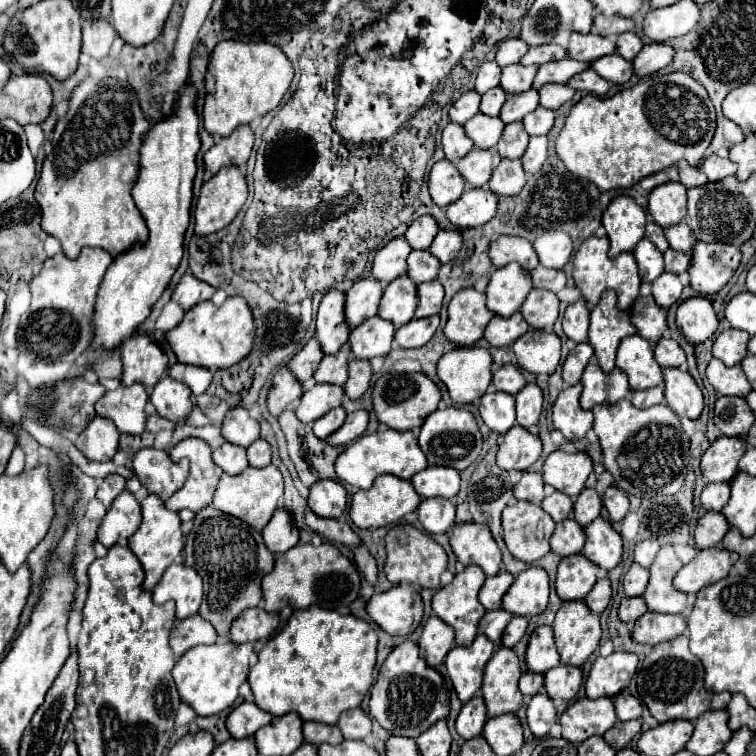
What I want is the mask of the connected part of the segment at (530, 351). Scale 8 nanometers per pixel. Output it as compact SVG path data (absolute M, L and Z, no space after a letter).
M529 329L513 343L517 365L529 373L551 375L561 359L561 339L553 331Z

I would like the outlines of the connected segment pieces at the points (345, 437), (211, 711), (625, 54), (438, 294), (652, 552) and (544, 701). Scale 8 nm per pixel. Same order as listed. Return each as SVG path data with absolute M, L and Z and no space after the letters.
M355 411L351 415L347 415L347 421L343 423L341 429L337 429L337 433L331 433L325 441L329 445L349 445L353 443L357 437L363 435L365 427L367 427L367 421L369 421L369 415L367 411Z
M221 641L213 645L199 645L189 649L173 667L173 677L183 703L187 703L197 715L207 717L229 709L239 693L239 685L249 673L249 655L253 653L251 643L235 645L231 641Z
M623 33L617 39L617 53L627 61L633 61L635 55L641 51L641 47L643 47L643 43L635 33Z
M437 279L421 283L417 287L417 311L415 311L417 319L437 315L441 311L441 305L443 305L443 285Z
M645 539L641 541L637 547L635 547L635 561L641 565L641 567L649 567L655 559L659 551L659 543L653 541L653 539Z
M537 693L527 707L527 725L535 737L545 737L549 727L557 721L555 705L545 693Z

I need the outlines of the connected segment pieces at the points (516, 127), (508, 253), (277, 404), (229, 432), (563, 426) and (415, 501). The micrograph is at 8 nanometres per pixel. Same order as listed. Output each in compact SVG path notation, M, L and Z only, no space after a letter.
M517 121L517 123L507 125L503 129L503 135L499 139L497 151L499 151L499 155L503 159L519 159L525 153L527 143L529 143L529 135L525 133L521 121Z
M501 235L493 243L489 243L487 251L491 265L493 267L505 267L507 263L519 263L523 269L531 271L539 265L537 253L531 247L531 243L523 237L511 237L511 235Z
M279 367L277 373L273 375L273 387L267 397L267 409L271 415L277 417L281 411L285 411L287 405L297 403L301 395L303 389L297 377L293 377L293 373L287 371L287 367Z
M233 407L225 415L221 435L225 437L225 441L229 441L233 445L247 447L255 439L259 439L259 423L255 419L251 419L251 415L245 407Z
M571 385L563 389L553 405L553 425L557 431L565 435L567 441L577 441L583 439L585 433L593 425L593 413L583 411L579 407L579 397L581 397L583 385Z
M381 475L367 491L357 491L351 499L349 517L355 527L359 529L379 529L379 527L391 527L397 525L397 521L403 519L403 515L415 511L421 503L421 497L415 493L411 481L393 477L393 475Z

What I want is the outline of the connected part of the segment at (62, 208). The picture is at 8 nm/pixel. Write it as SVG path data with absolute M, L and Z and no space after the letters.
M87 77L73 89L69 111L55 125L53 153L45 157L35 189L35 197L43 213L41 227L45 233L61 241L63 253L69 259L75 259L83 247L101 247L115 257L127 251L131 245L147 241L147 225L135 207L131 187L139 173L141 135L149 131L149 127L151 125L141 111L137 93L127 81L115 77L103 77L101 81L95 81L93 77Z

